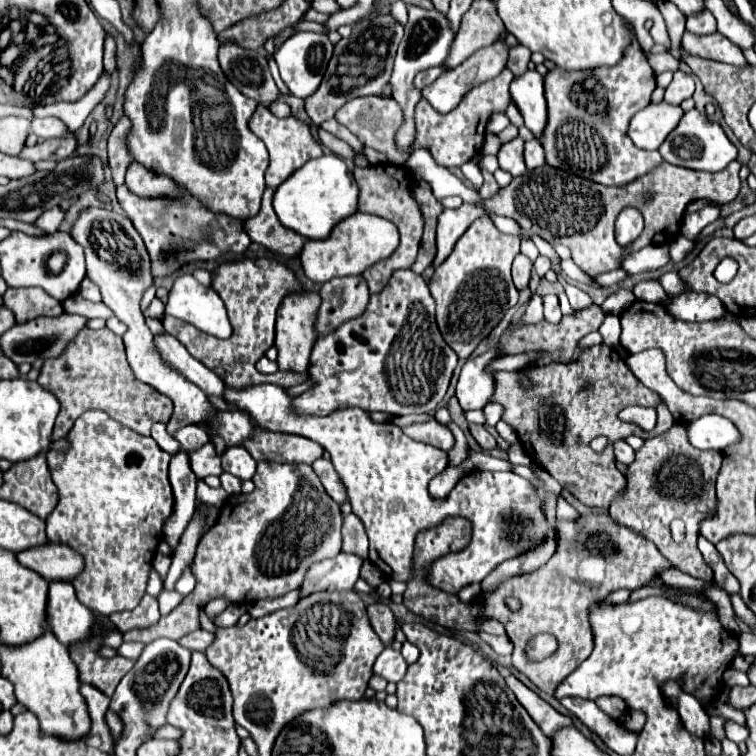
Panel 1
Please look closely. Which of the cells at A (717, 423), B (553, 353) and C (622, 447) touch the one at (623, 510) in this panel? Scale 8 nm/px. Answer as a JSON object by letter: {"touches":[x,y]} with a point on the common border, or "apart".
{"A":{"touches":[697,447]},"B":{"touches":[621,495]},"C":{"touches":[633,459]}}

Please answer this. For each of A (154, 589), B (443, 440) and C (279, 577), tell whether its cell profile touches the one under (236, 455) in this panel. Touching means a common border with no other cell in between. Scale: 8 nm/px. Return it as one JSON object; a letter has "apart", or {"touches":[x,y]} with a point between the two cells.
{"A":"apart","B":"apart","C":{"touches":[255,469]}}

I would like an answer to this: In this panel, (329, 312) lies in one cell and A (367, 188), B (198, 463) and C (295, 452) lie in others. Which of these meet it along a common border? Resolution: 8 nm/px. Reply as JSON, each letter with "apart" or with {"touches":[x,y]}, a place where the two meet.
{"A":{"touches":[366,284]},"B":"apart","C":"apart"}

